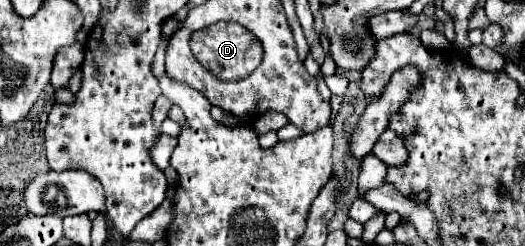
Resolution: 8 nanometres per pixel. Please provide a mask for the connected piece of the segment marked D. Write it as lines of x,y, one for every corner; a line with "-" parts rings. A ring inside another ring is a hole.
214,23
202,31
196,31
190,39
190,47
198,63
202,63
202,67
206,67
214,77
222,81
246,79
258,67
258,63
262,63
264,57
262,43
252,35
252,31
238,23

